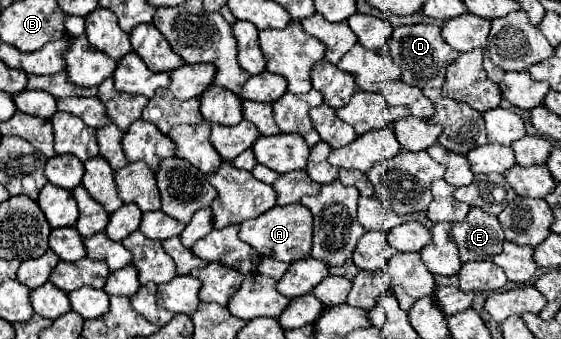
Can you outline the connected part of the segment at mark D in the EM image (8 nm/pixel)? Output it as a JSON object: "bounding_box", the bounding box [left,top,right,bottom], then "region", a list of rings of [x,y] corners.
{"bounding_box":[387,24,459,88],"region":[[[415,24],[415,26],[399,26],[393,30],[393,36],[387,40],[387,48],[395,64],[401,68],[401,80],[405,84],[425,88],[441,88],[445,80],[445,70],[451,62],[459,58],[459,52],[453,50],[441,36],[441,28],[437,24]]]}

